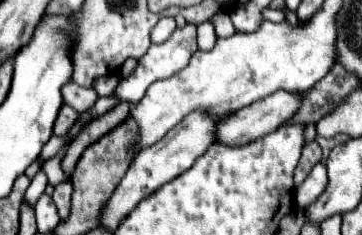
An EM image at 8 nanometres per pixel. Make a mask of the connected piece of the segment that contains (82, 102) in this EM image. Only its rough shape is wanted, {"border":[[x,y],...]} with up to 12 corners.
{"border":[[69,81],[63,99],[75,111],[83,113],[97,101],[93,87],[83,89]]}

